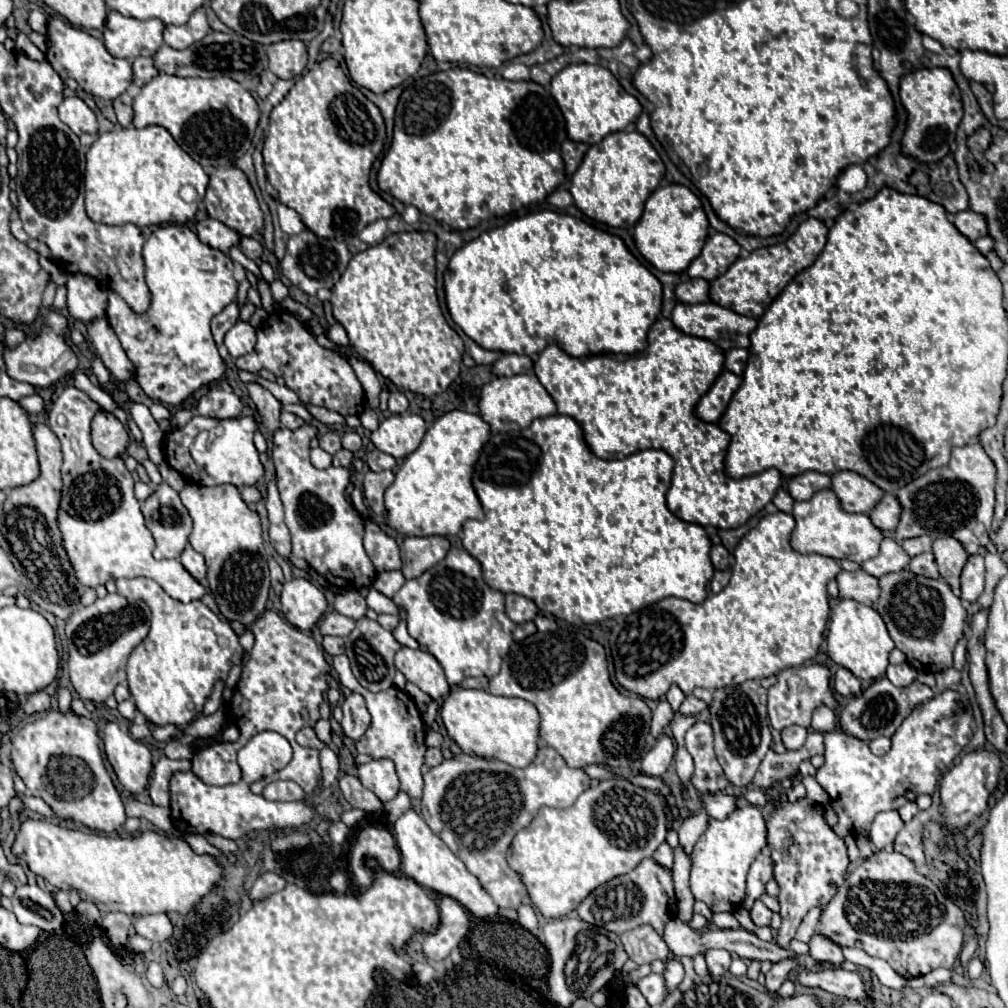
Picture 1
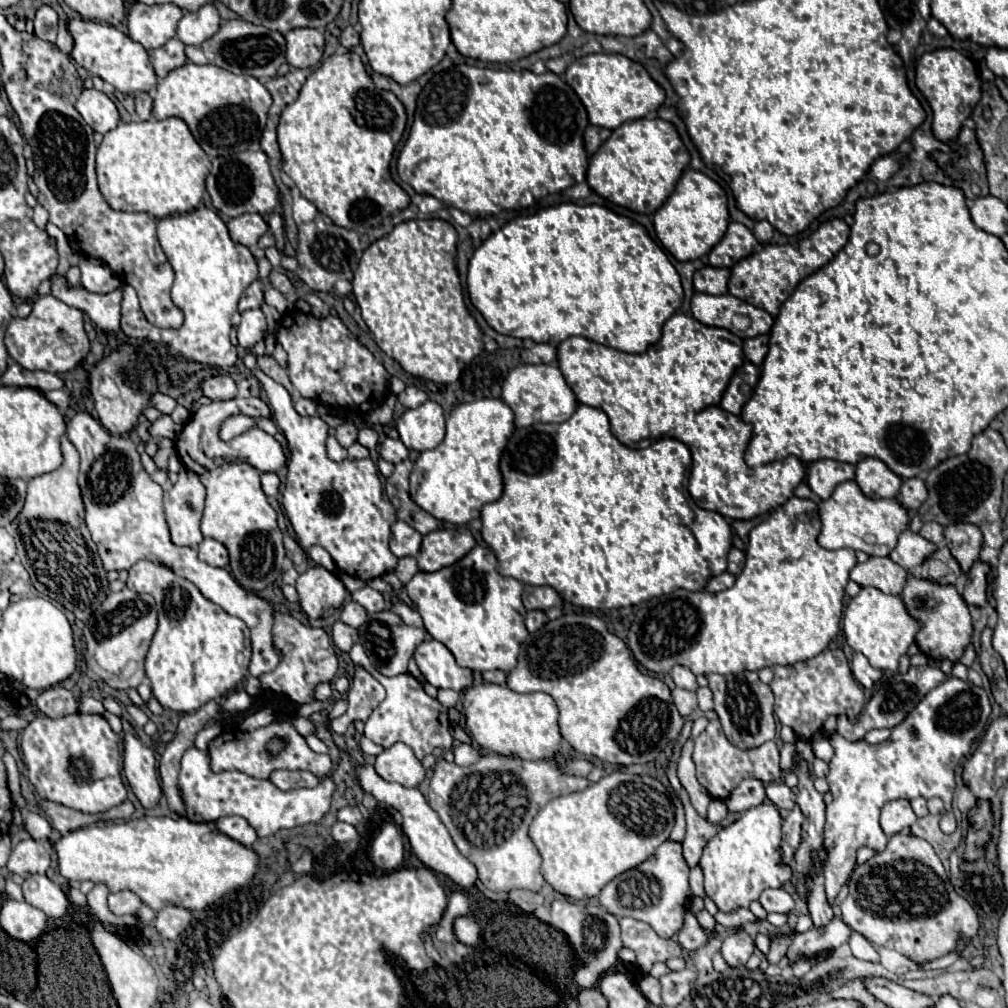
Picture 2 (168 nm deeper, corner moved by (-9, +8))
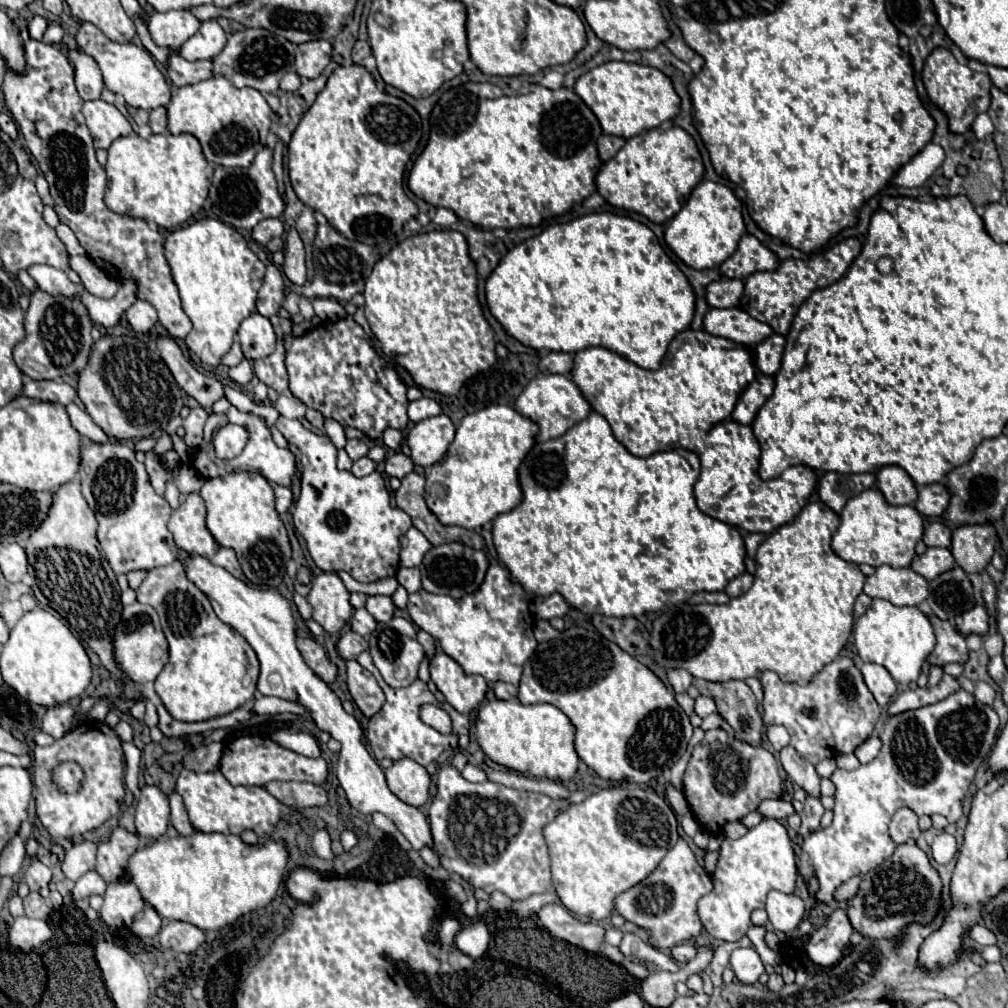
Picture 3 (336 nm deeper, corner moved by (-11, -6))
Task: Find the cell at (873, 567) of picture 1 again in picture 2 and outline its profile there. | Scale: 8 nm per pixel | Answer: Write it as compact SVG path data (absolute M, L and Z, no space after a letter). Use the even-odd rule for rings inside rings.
M905 530L899 536L897 546L891 550L889 558L893 562L897 562L905 570L915 570L915 568L919 568L923 564L925 558L929 558L929 554L935 552L935 548L937 548L935 544L927 542L919 534L915 534L911 530Z

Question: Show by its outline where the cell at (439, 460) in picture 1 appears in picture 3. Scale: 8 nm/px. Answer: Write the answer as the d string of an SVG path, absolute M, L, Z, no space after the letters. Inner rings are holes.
M493 404L461 420L457 428L457 450L427 470L427 506L447 526L479 530L497 514L513 510L521 500L519 466L535 444L539 428L513 406Z

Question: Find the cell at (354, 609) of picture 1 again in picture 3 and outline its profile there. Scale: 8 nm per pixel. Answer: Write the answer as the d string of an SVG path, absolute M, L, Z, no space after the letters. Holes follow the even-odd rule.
M369 596L365 608L369 610L369 614L373 614L377 622L387 622L395 614L395 604L391 596Z

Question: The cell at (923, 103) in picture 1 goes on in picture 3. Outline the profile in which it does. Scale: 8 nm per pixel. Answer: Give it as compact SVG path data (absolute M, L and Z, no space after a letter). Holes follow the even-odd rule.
M935 48L931 56L925 60L923 68L923 84L933 104L937 104L949 118L949 126L957 134L965 134L977 114L989 108L991 100L991 78L985 72L973 72L967 64L961 64L947 48Z

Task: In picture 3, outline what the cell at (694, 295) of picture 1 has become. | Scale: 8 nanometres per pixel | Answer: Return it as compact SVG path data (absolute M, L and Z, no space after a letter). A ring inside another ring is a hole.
M721 278L707 286L707 302L713 308L735 308L743 294L743 280Z

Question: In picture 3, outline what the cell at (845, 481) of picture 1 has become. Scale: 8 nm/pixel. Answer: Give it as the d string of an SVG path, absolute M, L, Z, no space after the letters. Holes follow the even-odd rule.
M883 466L877 472L877 488L883 492L885 500L893 506L915 504L915 500L917 500L915 482L899 466Z

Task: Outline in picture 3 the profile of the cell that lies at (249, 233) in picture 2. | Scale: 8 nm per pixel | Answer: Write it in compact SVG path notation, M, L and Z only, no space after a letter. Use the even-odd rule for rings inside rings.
M271 218L271 220L261 220L255 228L253 228L253 238L259 244L267 244L271 238L281 236L285 232L285 224L279 218Z

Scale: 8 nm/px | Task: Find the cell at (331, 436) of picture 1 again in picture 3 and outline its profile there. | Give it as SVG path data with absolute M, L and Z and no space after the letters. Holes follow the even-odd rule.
M353 438L353 440L347 440L347 446L345 446L345 450L347 450L347 454L349 454L349 458L351 458L351 460L359 460L359 458L367 456L367 452L369 452L369 446L367 446L363 440L357 440L357 438Z

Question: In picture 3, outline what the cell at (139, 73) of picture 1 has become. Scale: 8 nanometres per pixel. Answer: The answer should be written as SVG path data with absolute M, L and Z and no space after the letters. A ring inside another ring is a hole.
M169 52L169 66L167 66L167 78L173 86L187 86L197 84L201 80L207 80L213 76L213 64L211 60L197 60L189 62L181 58L177 52Z

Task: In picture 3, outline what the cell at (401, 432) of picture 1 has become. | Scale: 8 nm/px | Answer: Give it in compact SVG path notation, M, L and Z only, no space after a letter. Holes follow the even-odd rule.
M445 414L417 422L407 436L413 462L423 468L433 466L445 456L453 438L455 438L455 426L451 418Z

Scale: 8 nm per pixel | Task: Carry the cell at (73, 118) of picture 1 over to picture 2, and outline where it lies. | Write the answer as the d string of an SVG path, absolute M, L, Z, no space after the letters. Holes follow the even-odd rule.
M85 88L75 102L75 108L95 132L105 134L119 124L119 112L115 104L95 88L93 90Z

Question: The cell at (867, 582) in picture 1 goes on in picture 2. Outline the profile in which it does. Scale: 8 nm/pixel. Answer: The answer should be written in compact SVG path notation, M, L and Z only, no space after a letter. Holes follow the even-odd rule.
M871 556L865 564L857 564L849 576L859 586L873 586L885 594L901 594L907 574L907 570L889 558Z

